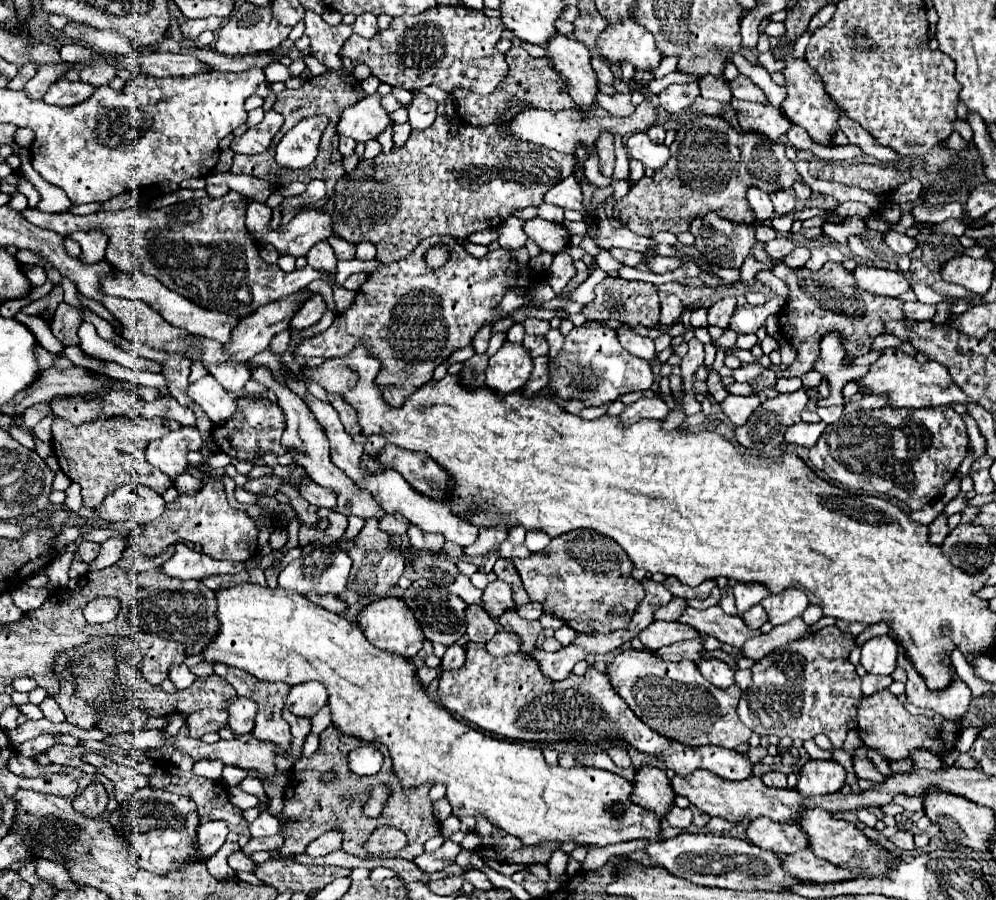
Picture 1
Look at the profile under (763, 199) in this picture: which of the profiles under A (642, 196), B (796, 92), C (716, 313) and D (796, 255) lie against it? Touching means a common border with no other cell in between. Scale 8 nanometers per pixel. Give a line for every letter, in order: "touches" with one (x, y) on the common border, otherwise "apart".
A: touches (749, 202)
B: apart
C: apart
D: apart

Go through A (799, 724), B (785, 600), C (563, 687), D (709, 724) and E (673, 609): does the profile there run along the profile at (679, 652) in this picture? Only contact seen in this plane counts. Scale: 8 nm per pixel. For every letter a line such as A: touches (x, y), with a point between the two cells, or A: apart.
A: apart
B: apart
C: apart
D: touches (673, 661)
E: apart

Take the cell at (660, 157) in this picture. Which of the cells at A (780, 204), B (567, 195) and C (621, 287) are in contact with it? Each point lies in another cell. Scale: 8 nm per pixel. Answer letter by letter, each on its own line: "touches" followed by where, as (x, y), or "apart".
A: apart
B: apart
C: apart

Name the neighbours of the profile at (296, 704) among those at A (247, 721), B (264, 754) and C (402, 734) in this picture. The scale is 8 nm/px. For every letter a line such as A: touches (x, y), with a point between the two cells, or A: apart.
A: apart
B: apart
C: touches (315, 681)

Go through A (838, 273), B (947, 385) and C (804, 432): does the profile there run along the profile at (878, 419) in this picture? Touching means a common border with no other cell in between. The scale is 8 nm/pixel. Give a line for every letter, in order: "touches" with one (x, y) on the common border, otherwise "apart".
A: apart
B: touches (918, 407)
C: touches (819, 437)

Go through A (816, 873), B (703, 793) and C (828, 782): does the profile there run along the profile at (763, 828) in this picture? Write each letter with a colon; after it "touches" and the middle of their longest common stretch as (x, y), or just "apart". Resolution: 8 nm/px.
A: touches (794, 852)
B: touches (771, 819)
C: apart

